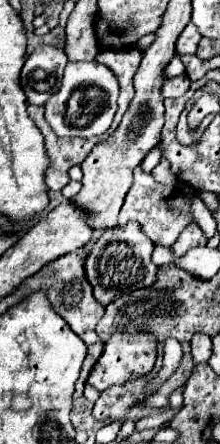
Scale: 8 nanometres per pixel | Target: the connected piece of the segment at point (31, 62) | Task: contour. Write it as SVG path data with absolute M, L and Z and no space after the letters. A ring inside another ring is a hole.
M41 45L27 57L21 71L21 87L29 105L45 105L59 91L67 61L65 51L55 45Z

